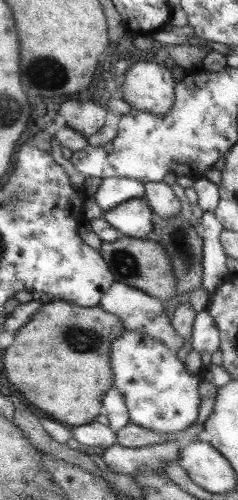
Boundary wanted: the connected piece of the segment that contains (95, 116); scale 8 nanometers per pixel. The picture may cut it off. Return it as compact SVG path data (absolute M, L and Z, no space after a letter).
M92 99L85 102L69 100L61 106L61 116L65 118L67 127L90 139L105 126L107 114L108 110Z

